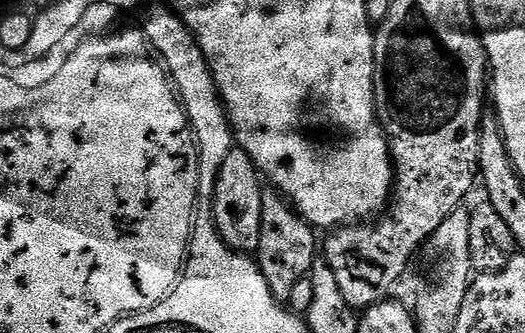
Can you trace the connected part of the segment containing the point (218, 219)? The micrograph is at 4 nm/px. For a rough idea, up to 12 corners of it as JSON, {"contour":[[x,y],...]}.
{"contour":[[240,148],[221,155],[214,225],[222,242],[253,255],[264,179]]}

